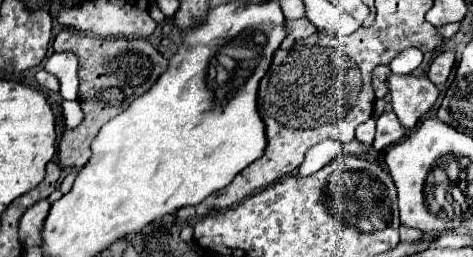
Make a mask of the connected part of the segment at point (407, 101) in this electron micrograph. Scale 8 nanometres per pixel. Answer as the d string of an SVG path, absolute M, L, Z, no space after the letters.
M398 76L388 78L390 102L406 130L414 130L418 120L434 106L438 100L438 88L426 76Z

